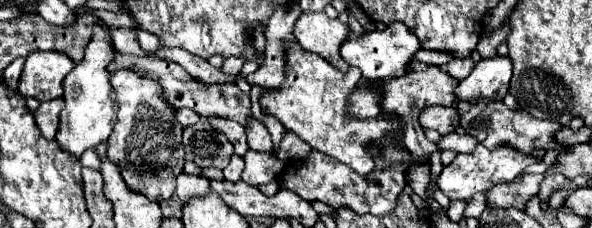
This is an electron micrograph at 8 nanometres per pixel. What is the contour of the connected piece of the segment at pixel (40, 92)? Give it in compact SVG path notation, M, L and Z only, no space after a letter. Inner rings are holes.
M31 52L19 78L19 94L33 96L39 102L59 98L63 94L63 78L71 72L75 62L63 52Z

